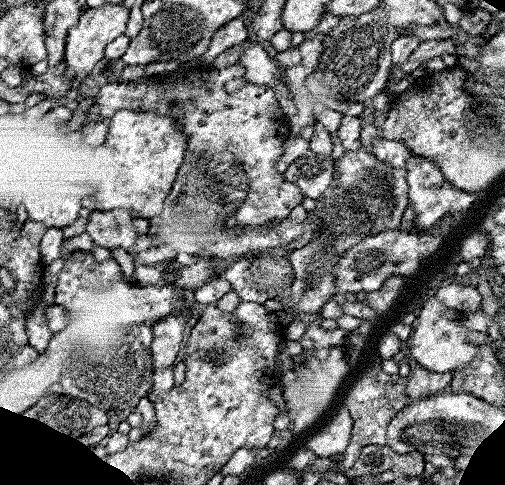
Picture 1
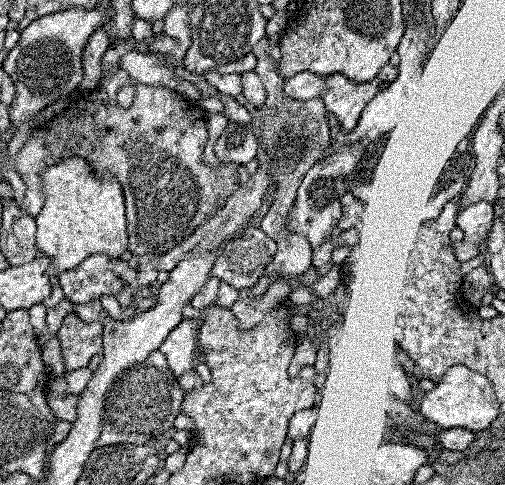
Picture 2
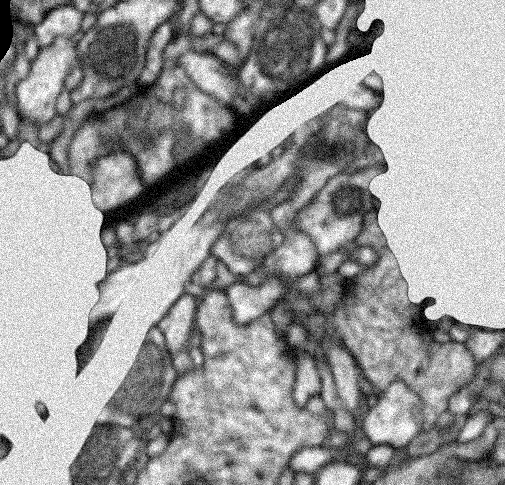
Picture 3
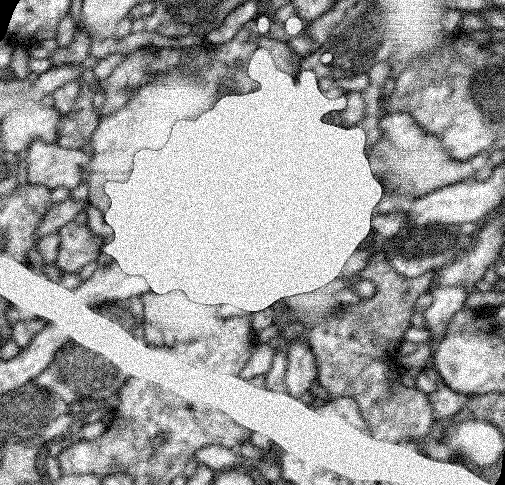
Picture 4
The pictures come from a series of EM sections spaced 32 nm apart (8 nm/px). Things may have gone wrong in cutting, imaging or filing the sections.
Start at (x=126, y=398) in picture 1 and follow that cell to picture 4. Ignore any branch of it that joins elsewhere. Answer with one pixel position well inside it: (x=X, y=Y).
(x=96, y=365)

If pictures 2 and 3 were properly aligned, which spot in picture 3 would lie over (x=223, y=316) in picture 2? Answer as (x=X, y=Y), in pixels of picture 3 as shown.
(x=219, y=299)

